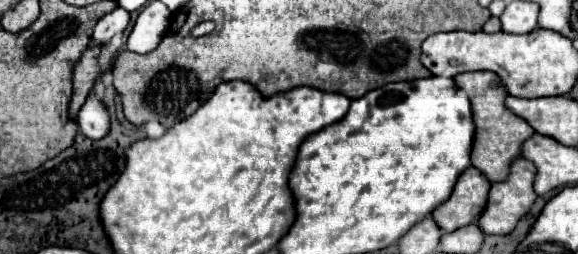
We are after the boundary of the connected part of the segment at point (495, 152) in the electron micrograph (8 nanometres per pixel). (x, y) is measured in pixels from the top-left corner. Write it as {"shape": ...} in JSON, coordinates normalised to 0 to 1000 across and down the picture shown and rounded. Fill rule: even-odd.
{"shape":[[[817,280],[817,287],[796,287],[785,311],[789,335],[799,343],[817,398],[817,437],[824,476],[817,650],[827,657],[851,720],[872,713],[875,681],[882,681],[882,634],[903,610],[903,555],[910,555],[910,539],[920,539],[924,508],[917,508],[917,484],[903,476],[903,461],[875,429],[879,366],[875,350],[869,350],[869,319],[862,319],[858,287]]]}

